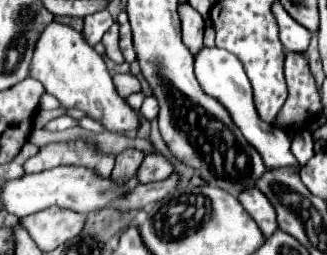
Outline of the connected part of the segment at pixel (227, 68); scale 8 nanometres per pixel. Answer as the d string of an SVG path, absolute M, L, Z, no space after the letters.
M204 47L202 53L198 53L198 57L196 57L194 69L196 69L196 79L202 87L202 91L206 95L218 99L224 105L224 109L232 117L234 125L242 131L246 141L250 141L250 145L254 145L256 151L262 155L266 169L276 169L276 167L286 167L286 165L298 167L298 161L290 153L288 135L260 119L260 115L254 107L254 99L252 99L252 85L250 85L246 71L244 71L242 63L238 61L238 57L234 57L232 53L228 53L224 49L218 49L218 47L214 47L214 49Z

